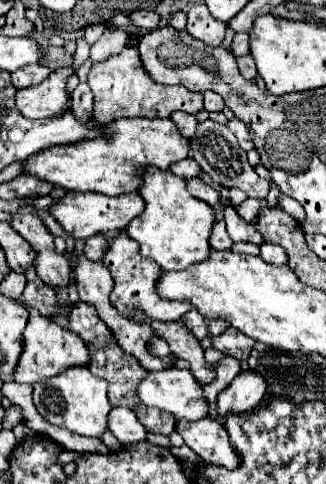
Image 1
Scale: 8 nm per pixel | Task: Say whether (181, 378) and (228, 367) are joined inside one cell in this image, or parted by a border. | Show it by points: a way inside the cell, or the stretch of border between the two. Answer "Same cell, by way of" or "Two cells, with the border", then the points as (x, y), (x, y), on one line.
Two cells, with the border (202, 384), (205, 399), (208, 401), (207, 417)

